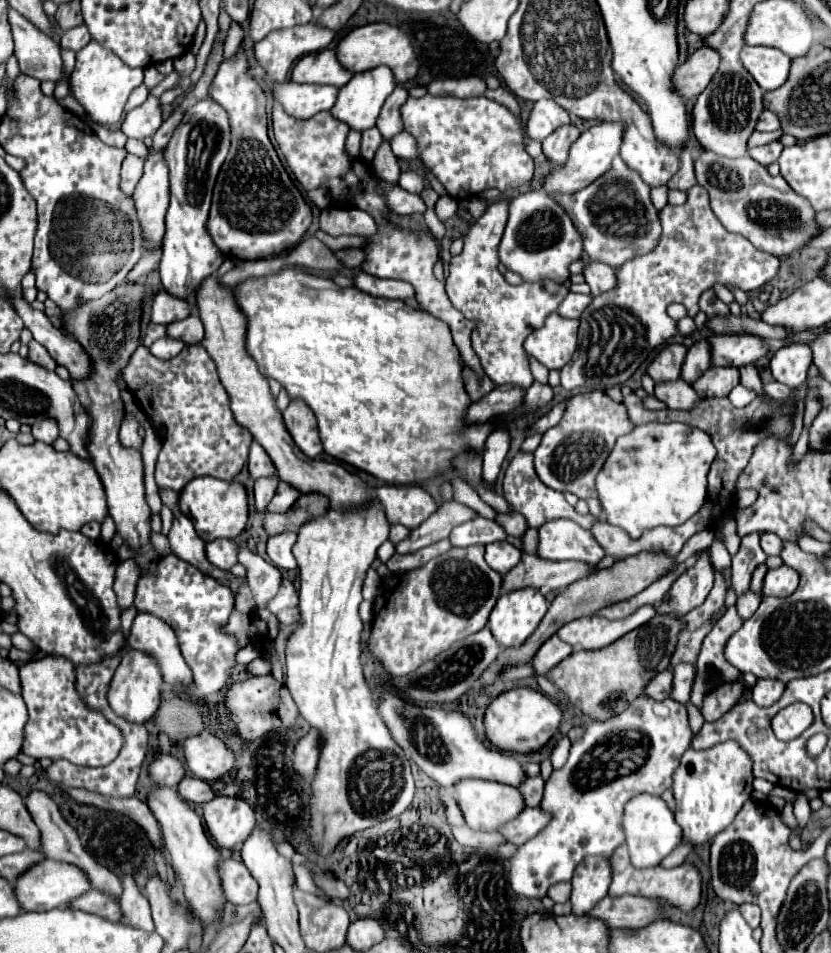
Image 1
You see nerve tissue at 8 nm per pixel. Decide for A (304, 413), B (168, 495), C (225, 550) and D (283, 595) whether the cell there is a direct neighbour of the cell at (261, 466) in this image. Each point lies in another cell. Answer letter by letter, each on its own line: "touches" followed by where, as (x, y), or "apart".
A: apart
B: apart
C: apart
D: apart

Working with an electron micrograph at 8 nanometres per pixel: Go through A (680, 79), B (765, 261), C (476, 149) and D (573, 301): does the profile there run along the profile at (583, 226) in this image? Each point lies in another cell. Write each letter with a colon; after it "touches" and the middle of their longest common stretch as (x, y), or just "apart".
A: apart
B: touches (654, 246)
C: apart
D: apart

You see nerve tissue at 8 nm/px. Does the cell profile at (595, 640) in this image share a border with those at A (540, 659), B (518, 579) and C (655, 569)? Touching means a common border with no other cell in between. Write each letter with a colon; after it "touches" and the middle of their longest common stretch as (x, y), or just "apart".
A: touches (564, 641)
B: apart
C: touches (576, 618)

